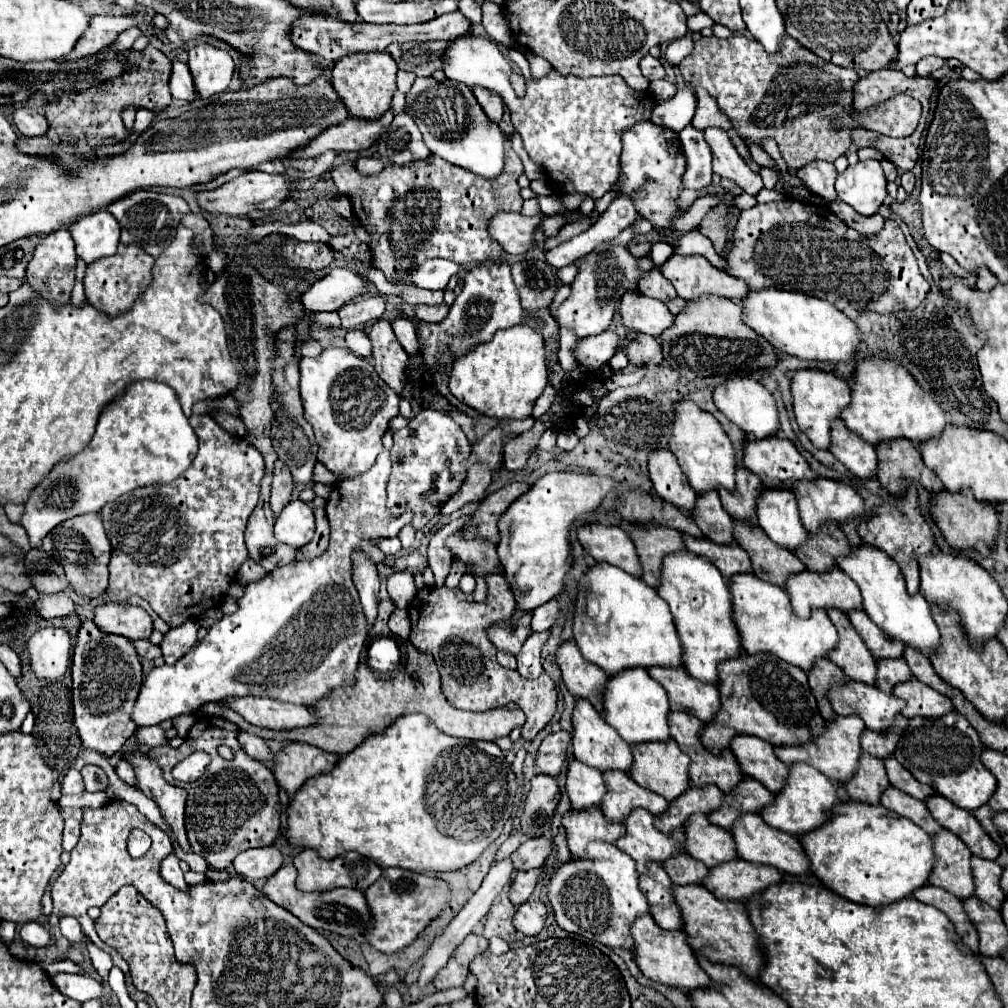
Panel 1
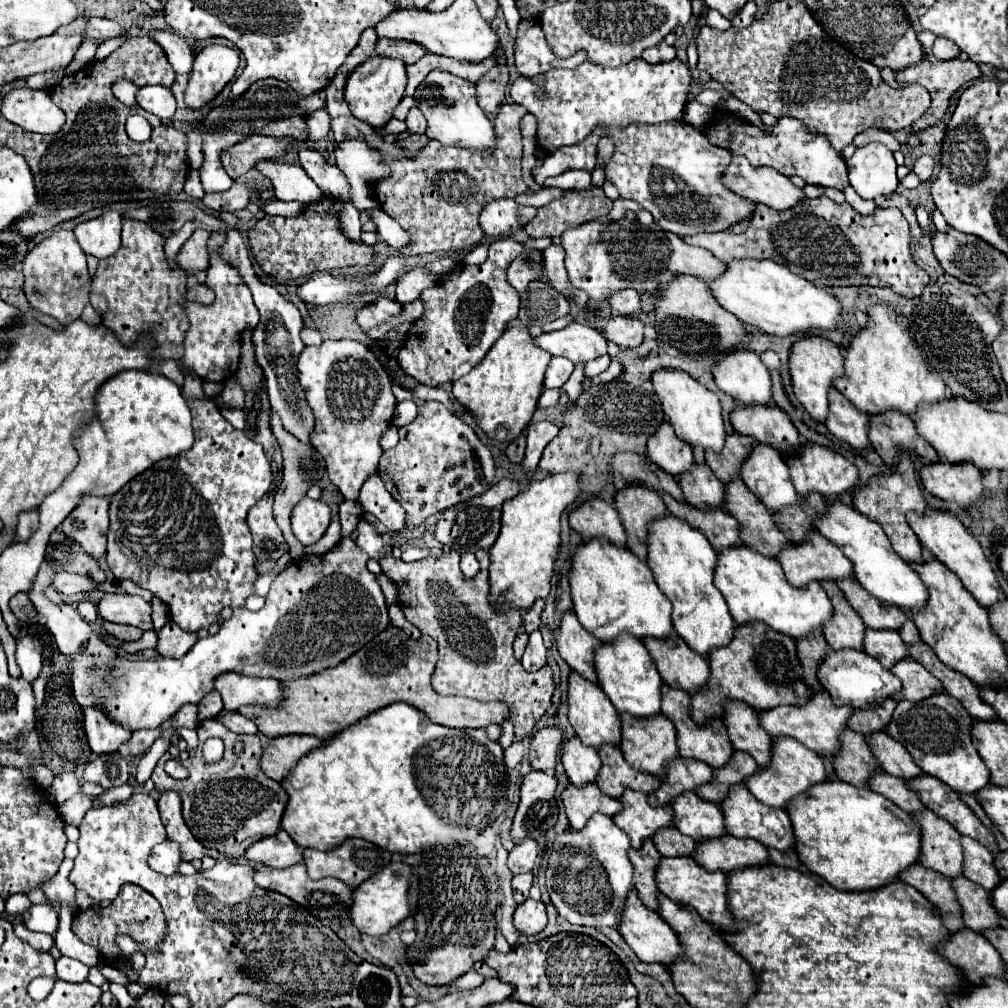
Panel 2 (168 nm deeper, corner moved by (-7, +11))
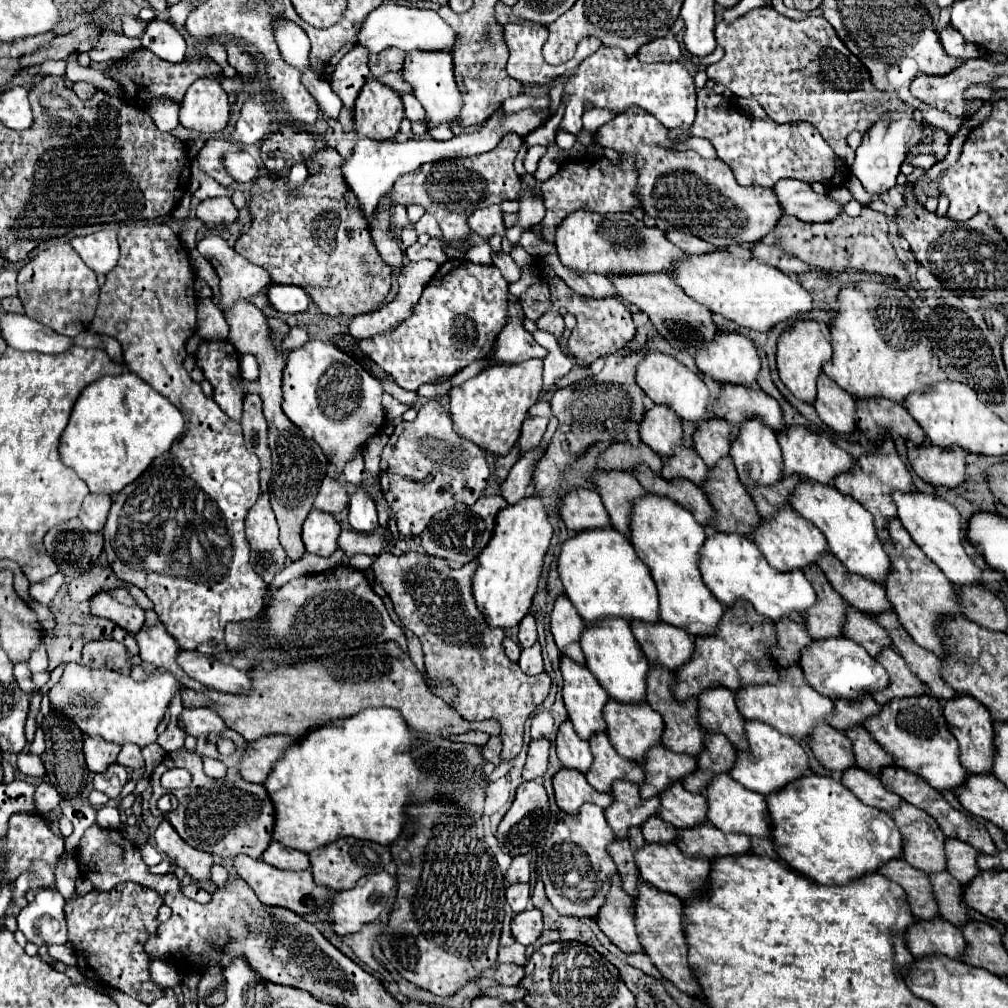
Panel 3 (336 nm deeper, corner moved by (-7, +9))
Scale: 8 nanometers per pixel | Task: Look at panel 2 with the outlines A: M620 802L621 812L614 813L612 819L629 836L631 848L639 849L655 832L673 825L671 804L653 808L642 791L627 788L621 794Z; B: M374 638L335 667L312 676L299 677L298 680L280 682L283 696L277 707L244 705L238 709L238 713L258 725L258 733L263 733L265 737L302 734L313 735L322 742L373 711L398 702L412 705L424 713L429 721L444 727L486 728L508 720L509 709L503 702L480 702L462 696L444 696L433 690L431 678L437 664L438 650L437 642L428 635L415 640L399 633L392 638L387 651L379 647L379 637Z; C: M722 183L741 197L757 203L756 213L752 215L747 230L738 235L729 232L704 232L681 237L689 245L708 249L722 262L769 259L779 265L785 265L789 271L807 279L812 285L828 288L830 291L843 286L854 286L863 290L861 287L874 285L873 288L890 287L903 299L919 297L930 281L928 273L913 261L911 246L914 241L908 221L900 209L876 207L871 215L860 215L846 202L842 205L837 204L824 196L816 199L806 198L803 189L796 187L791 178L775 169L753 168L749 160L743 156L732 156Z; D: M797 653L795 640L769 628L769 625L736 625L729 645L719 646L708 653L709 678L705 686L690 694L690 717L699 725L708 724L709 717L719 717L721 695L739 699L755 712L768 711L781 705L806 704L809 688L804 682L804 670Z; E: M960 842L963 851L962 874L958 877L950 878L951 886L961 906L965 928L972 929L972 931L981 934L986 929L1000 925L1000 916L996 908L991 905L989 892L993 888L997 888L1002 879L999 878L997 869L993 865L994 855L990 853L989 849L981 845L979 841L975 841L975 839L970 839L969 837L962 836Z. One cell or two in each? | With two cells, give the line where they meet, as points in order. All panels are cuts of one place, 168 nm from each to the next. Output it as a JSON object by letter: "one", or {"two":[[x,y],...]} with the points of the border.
{"A":"one","B":"one","C":{"two":[[806,198],[799,204],[784,210],[776,210],[767,204],[757,204]]},"D":"one","E":{"two":[[962,873],[970,880],[980,884],[988,892]]}}

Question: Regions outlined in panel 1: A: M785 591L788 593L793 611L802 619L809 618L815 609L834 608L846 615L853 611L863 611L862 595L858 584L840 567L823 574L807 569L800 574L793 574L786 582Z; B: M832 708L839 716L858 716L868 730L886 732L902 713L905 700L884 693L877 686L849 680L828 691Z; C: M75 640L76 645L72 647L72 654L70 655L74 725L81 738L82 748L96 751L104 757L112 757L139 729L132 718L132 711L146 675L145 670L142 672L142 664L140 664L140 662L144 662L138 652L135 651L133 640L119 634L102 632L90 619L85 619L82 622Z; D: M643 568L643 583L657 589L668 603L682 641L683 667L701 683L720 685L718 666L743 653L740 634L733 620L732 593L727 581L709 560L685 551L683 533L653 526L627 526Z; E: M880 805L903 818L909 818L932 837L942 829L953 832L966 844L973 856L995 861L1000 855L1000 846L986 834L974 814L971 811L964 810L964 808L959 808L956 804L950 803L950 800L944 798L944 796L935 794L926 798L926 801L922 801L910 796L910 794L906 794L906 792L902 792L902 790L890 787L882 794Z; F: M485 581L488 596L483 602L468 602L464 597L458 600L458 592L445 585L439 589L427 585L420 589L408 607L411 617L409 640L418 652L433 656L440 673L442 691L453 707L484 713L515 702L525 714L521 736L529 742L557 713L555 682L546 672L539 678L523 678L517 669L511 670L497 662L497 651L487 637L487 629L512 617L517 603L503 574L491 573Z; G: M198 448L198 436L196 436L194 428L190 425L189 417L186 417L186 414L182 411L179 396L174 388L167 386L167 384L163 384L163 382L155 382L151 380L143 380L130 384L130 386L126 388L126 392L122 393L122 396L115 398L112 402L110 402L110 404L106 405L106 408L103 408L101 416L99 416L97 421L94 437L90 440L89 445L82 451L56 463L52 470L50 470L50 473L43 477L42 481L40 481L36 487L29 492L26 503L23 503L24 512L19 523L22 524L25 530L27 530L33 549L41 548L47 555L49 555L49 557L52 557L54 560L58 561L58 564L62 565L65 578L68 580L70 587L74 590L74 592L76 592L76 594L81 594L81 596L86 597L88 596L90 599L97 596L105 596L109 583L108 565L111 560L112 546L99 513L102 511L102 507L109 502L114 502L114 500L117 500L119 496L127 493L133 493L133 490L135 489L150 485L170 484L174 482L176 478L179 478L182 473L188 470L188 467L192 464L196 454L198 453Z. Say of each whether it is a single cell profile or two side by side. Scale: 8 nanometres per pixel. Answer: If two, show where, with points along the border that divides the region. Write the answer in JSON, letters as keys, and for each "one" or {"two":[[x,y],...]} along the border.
{"A":"one","B":"one","C":"one","D":{"two":[[684,550],[669,554],[663,559],[657,589]]},"E":{"two":[[926,801],[925,805],[929,809],[930,814],[943,828]]},"F":"one","G":{"two":[[98,513],[78,514],[61,521],[40,541],[40,547]]}}

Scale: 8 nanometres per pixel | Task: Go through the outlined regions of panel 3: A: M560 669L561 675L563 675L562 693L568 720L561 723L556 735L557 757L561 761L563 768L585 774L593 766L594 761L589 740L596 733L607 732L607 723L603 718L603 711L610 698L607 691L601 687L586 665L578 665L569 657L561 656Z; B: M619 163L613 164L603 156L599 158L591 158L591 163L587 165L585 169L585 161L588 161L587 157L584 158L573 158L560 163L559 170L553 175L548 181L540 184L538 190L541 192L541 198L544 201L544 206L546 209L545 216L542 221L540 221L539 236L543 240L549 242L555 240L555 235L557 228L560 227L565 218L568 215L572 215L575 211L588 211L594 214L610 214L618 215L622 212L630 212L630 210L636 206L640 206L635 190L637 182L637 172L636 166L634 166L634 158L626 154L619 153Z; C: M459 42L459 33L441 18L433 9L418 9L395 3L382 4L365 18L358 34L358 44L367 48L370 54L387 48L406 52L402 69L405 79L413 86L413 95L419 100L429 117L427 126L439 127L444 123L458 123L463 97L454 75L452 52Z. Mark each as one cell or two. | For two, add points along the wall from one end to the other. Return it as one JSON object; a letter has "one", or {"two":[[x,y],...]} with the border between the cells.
{"A":{"two":[[568,720],[576,733],[588,742]]},"B":"one","C":{"two":[[406,52],[411,50],[446,50],[451,52]]}}

